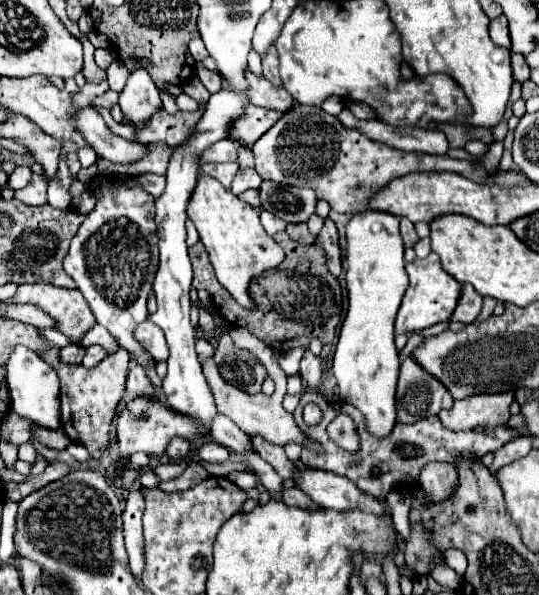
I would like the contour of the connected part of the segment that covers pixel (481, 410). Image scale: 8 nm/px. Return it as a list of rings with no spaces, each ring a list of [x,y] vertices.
[[[513,392],[503,394],[475,394],[465,400],[455,400],[453,408],[441,410],[439,420],[449,430],[473,430],[473,428],[495,428],[509,420],[509,404]]]

